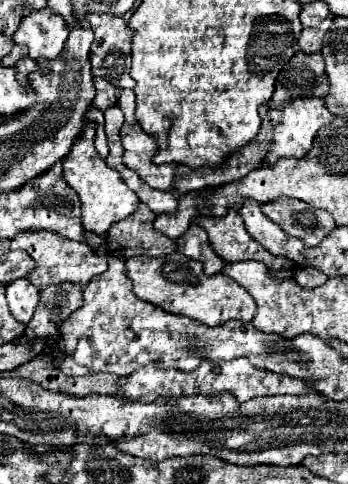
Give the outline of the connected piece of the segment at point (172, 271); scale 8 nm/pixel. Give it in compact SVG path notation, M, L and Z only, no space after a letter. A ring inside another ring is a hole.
M180 252L160 258L132 256L126 260L126 276L132 280L132 290L140 300L156 304L168 314L188 316L206 326L220 326L226 320L252 322L256 314L254 298L240 284L224 274L206 276L200 262L188 260Z

